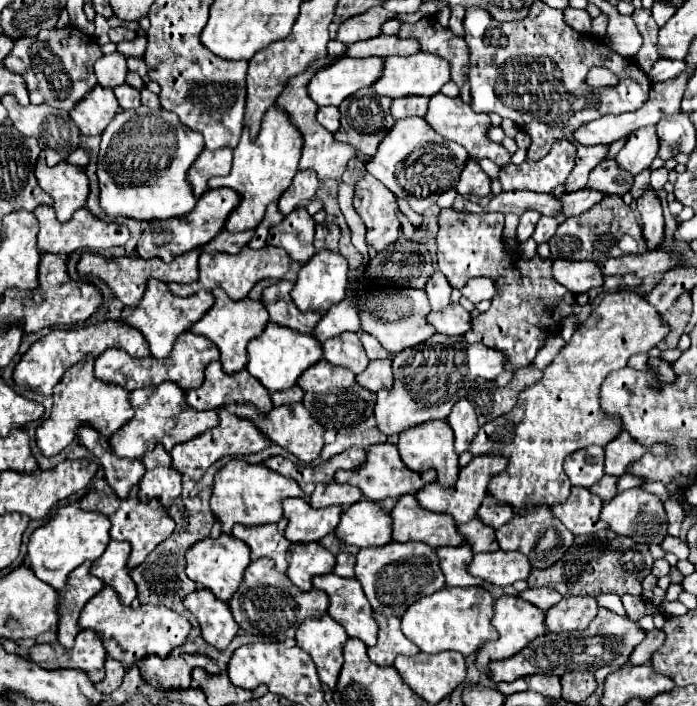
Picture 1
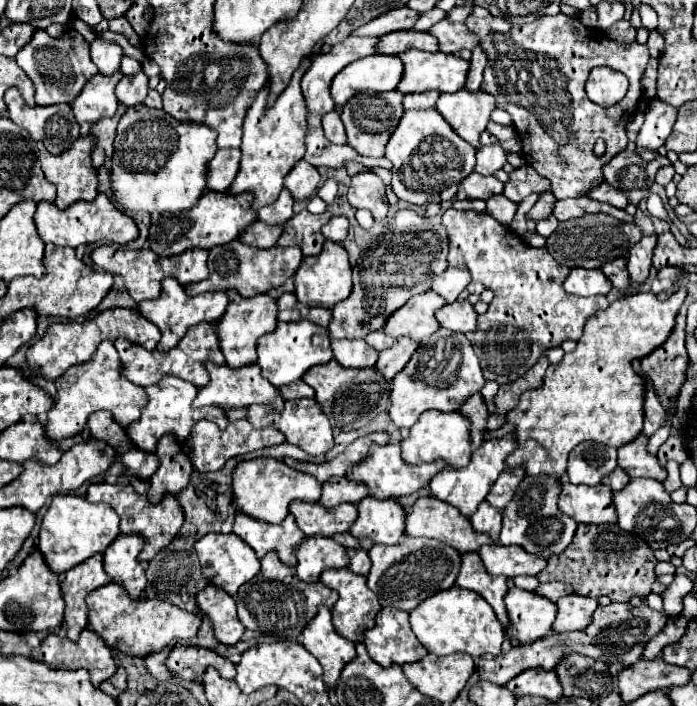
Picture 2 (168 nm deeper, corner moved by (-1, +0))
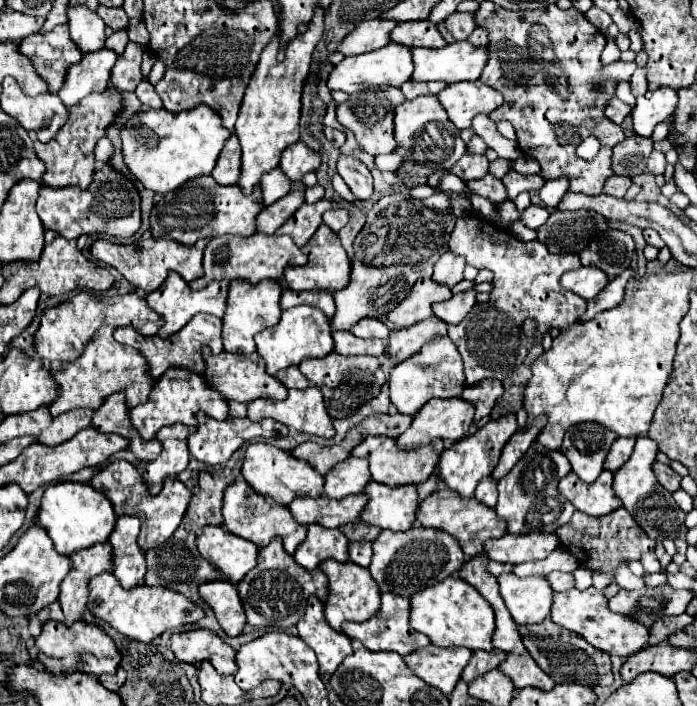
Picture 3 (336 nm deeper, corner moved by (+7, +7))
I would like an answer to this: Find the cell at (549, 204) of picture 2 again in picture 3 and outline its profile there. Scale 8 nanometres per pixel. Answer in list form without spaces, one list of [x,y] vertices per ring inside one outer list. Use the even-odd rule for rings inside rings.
[[[566,177],[546,181],[546,185],[540,189],[540,201],[542,201],[546,207],[556,209],[556,205],[560,203],[560,199],[566,195],[568,189],[570,189],[570,185],[568,185],[568,179],[566,179]]]

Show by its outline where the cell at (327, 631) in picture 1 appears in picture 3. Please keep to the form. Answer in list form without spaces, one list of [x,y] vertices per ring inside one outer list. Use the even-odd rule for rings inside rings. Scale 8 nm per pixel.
[[[310,597],[308,607],[306,607],[306,615],[298,621],[296,627],[298,627],[300,639],[316,651],[316,657],[318,657],[318,663],[320,663],[320,673],[324,675],[324,673],[336,671],[336,667],[342,663],[342,659],[346,659],[352,653],[352,645],[350,645],[350,639],[344,633],[338,633],[338,631],[330,629],[330,625],[326,625],[322,609],[324,609],[322,601],[318,597]]]

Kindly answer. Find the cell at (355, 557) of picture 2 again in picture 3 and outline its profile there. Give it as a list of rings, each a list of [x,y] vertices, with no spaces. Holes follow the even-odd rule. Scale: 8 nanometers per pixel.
[[[356,541],[348,545],[348,553],[350,553],[350,561],[360,565],[360,567],[368,567],[370,565],[370,557],[372,557],[372,543],[368,541]]]

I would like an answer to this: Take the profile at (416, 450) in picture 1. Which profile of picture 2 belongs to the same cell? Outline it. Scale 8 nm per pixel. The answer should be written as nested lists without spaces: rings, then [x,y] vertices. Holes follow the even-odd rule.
[[[428,410],[420,416],[418,424],[410,428],[406,440],[402,440],[402,458],[408,464],[434,462],[442,458],[450,466],[466,466],[470,462],[472,446],[470,446],[470,422],[460,412],[440,412]]]

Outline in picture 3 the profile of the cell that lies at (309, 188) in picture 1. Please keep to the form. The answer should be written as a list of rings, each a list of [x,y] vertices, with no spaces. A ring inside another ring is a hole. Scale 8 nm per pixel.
[[[304,143],[290,145],[280,159],[280,169],[290,177],[290,181],[302,181],[306,173],[312,173],[320,167],[320,155],[308,149]]]

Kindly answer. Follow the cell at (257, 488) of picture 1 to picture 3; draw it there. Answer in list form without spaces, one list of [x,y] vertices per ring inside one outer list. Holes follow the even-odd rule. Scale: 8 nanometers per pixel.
[[[268,443],[248,445],[242,463],[242,477],[258,495],[270,497],[278,505],[288,505],[294,497],[318,497],[322,495],[324,487],[324,477],[316,469],[312,469],[306,461],[294,459],[290,453]]]

